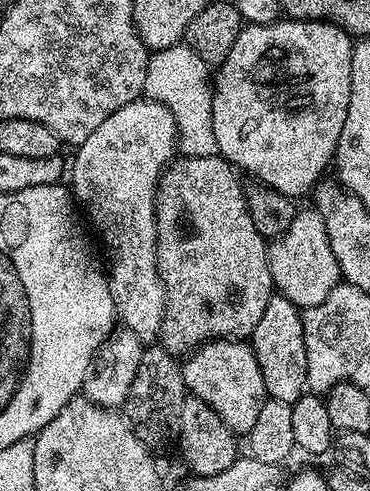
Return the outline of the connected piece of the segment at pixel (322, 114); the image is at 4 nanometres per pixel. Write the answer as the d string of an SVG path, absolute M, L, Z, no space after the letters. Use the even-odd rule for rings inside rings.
M279 19L271 24L244 26L235 46L231 47L227 59L216 70L213 86L213 126L215 143L220 156L242 174L250 173L254 182L271 187L294 199L312 194L319 182L326 176L325 168L334 164L337 155L339 135L343 135L343 123L347 120L347 103L351 103L351 55L353 39L345 29L329 21L291 21Z

